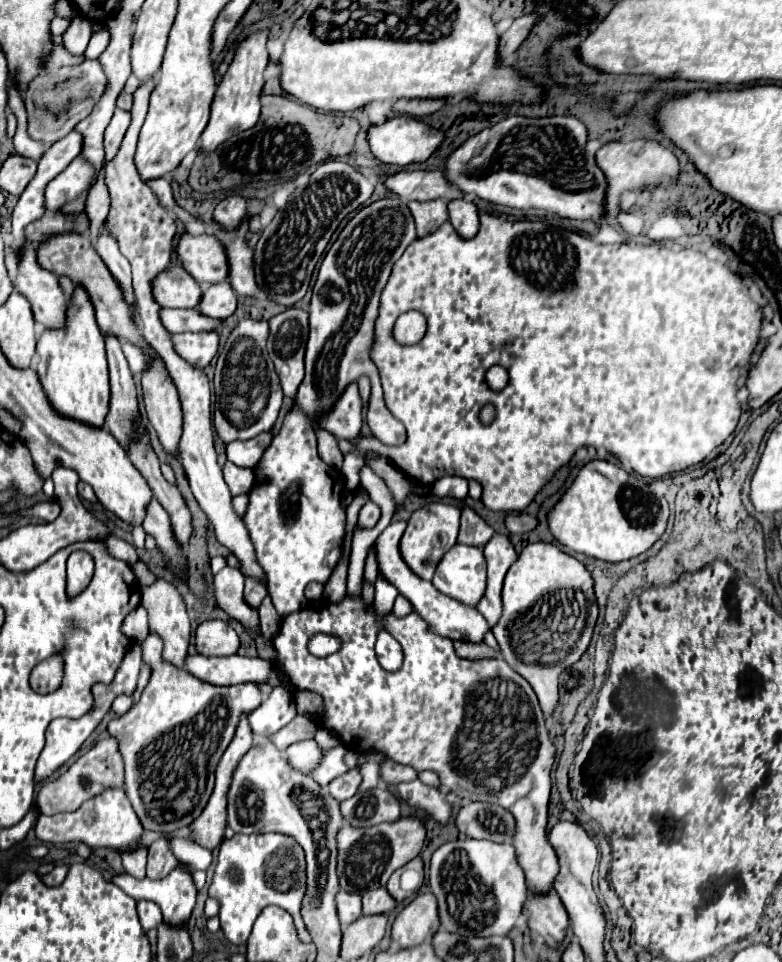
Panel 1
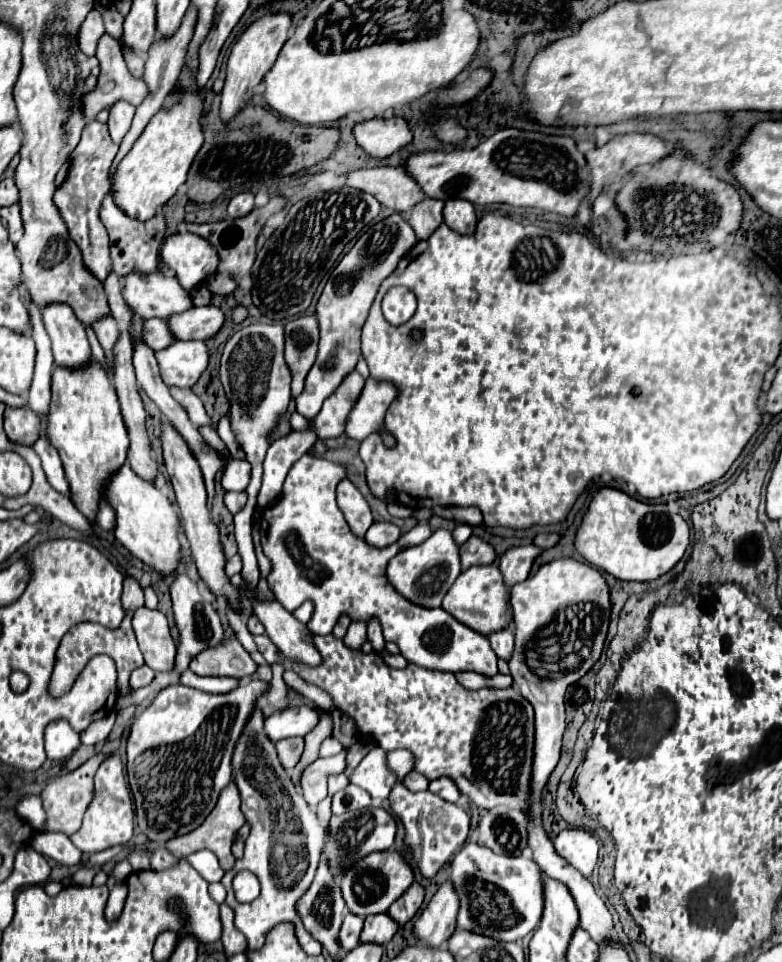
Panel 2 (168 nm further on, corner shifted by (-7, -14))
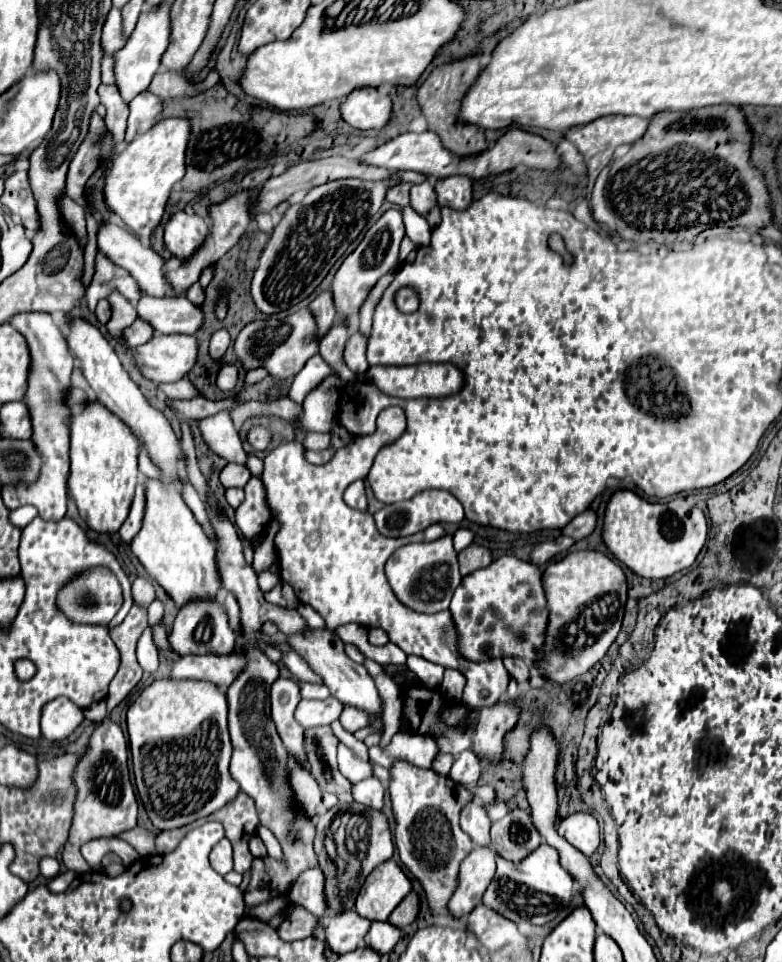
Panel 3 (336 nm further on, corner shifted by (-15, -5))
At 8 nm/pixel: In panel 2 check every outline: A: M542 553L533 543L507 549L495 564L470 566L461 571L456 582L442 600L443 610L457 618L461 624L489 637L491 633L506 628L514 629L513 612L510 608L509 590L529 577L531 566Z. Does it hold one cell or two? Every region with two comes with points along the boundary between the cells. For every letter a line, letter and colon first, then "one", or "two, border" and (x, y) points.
A: two, border (496, 562), (502, 580), (509, 589)

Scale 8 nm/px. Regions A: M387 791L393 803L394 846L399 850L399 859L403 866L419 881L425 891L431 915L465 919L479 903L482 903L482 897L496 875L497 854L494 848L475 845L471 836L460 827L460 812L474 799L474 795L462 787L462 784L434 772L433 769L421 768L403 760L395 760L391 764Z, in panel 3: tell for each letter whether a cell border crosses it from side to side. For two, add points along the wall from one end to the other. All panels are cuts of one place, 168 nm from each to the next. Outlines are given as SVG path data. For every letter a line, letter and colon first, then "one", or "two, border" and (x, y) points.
A: two, border (474, 844), (459, 865), (456, 889), (447, 902), (447, 908), (454, 916)

